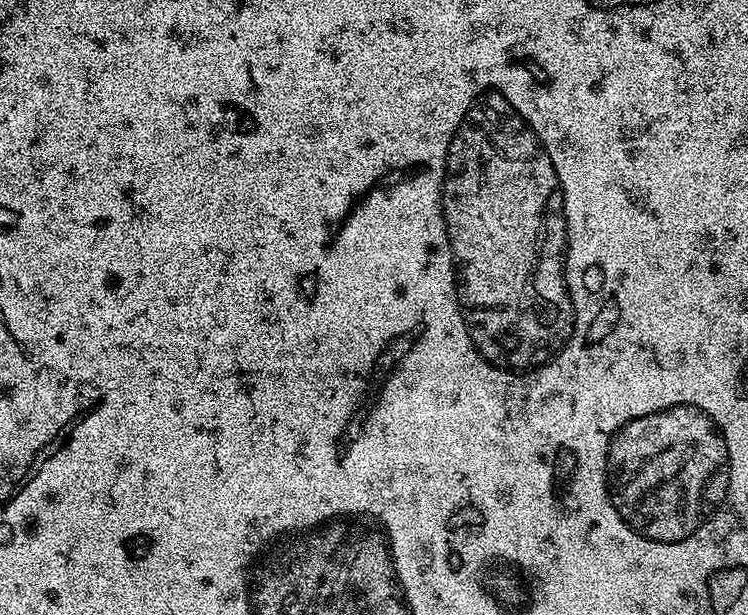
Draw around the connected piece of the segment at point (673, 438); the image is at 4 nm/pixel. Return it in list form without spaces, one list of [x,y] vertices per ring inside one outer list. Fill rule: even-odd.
[[[696,400],[675,404],[672,408],[650,410],[642,418],[634,418],[630,422],[622,422],[608,432],[608,441],[604,443],[604,500],[608,500],[608,508],[616,512],[616,520],[624,524],[624,532],[628,536],[636,536],[636,540],[648,540],[648,544],[664,544],[664,548],[676,548],[676,544],[688,544],[692,536],[700,536],[720,512],[724,512],[724,504],[732,500],[732,448],[728,448],[728,432],[724,432],[724,424],[716,420],[716,412],[708,412]]]

